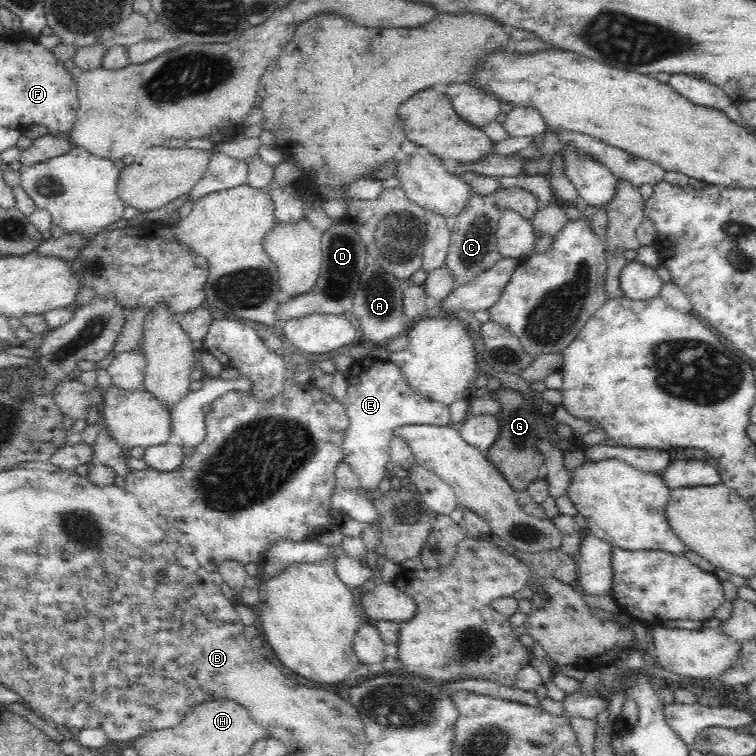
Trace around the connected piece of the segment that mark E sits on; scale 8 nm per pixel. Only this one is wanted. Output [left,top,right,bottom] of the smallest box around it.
[341,357,452,492]

